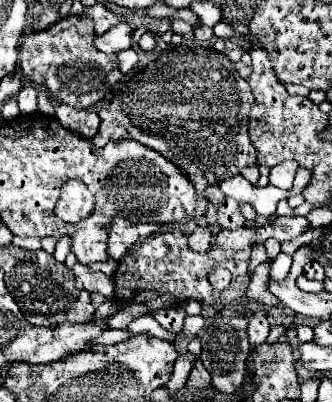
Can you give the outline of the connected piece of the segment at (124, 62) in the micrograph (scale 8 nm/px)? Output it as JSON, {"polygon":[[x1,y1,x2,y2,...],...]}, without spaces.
{"polygon":[[129,48,118,52,119,68,124,75,129,75,133,70,138,67,138,56,134,49]]}

